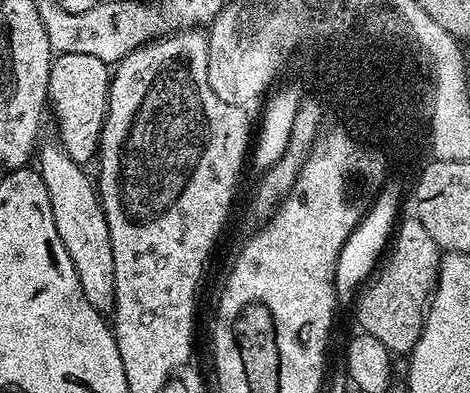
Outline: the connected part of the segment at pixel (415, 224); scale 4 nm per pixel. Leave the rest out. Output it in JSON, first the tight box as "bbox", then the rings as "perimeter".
{"bbox":[357,215,441,357],"perimeter":[[[414,215],[408,216],[407,220],[405,219],[398,224],[397,230],[386,248],[381,266],[374,272],[370,282],[362,288],[357,299],[359,323],[363,326],[360,328],[366,334],[377,337],[377,341],[381,341],[381,345],[385,345],[395,357],[406,356],[410,353],[415,347],[415,342],[419,339],[423,328],[423,317],[427,314],[427,304],[431,302],[435,284],[439,281],[439,261],[441,258],[441,248],[433,241],[433,237],[429,237],[429,229],[425,229],[425,225],[421,225],[421,221]]]}

